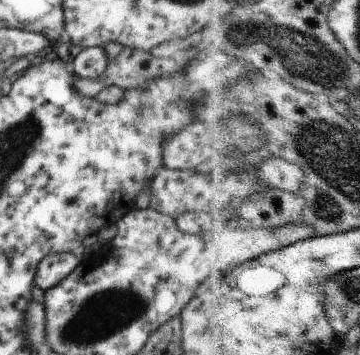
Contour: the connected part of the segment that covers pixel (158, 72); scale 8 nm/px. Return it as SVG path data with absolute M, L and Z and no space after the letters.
M125 47L108 62L105 73L100 77L91 80L74 75L73 85L81 96L92 98L108 86L116 86L125 91L130 88L141 88L146 80L167 78L186 66L178 65L172 58L157 58L150 52Z

